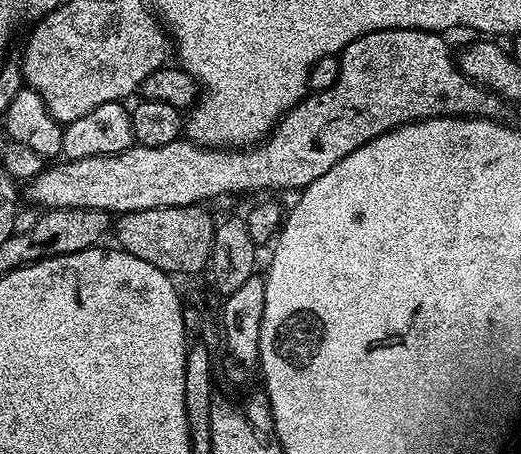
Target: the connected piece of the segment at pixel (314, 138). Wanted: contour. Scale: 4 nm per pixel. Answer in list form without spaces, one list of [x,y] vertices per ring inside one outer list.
[[[374,30],[368,34],[363,34],[360,38],[354,38],[343,53],[338,55],[339,75],[337,80],[329,88],[318,92],[308,93],[299,99],[297,105],[291,107],[278,122],[275,129],[263,139],[262,142],[254,143],[250,148],[216,148],[214,146],[200,146],[190,140],[180,140],[161,144],[161,148],[145,148],[138,144],[132,144],[127,150],[122,150],[116,154],[102,154],[101,156],[89,156],[88,158],[73,158],[70,160],[59,160],[54,164],[48,165],[42,172],[34,175],[31,187],[27,194],[36,207],[56,210],[57,208],[93,208],[94,210],[105,210],[112,216],[137,212],[138,210],[148,210],[158,206],[193,206],[205,204],[208,198],[215,194],[239,194],[243,190],[292,190],[298,192],[304,186],[308,186],[317,176],[325,176],[337,160],[349,156],[359,146],[363,146],[369,140],[381,136],[392,126],[401,126],[404,122],[414,122],[420,118],[438,118],[440,114],[454,114],[456,116],[495,116],[498,115],[501,99],[499,95],[491,93],[490,90],[481,87],[476,82],[471,82],[459,70],[459,63],[453,57],[453,50],[447,47],[447,42],[442,33],[433,30]]]

